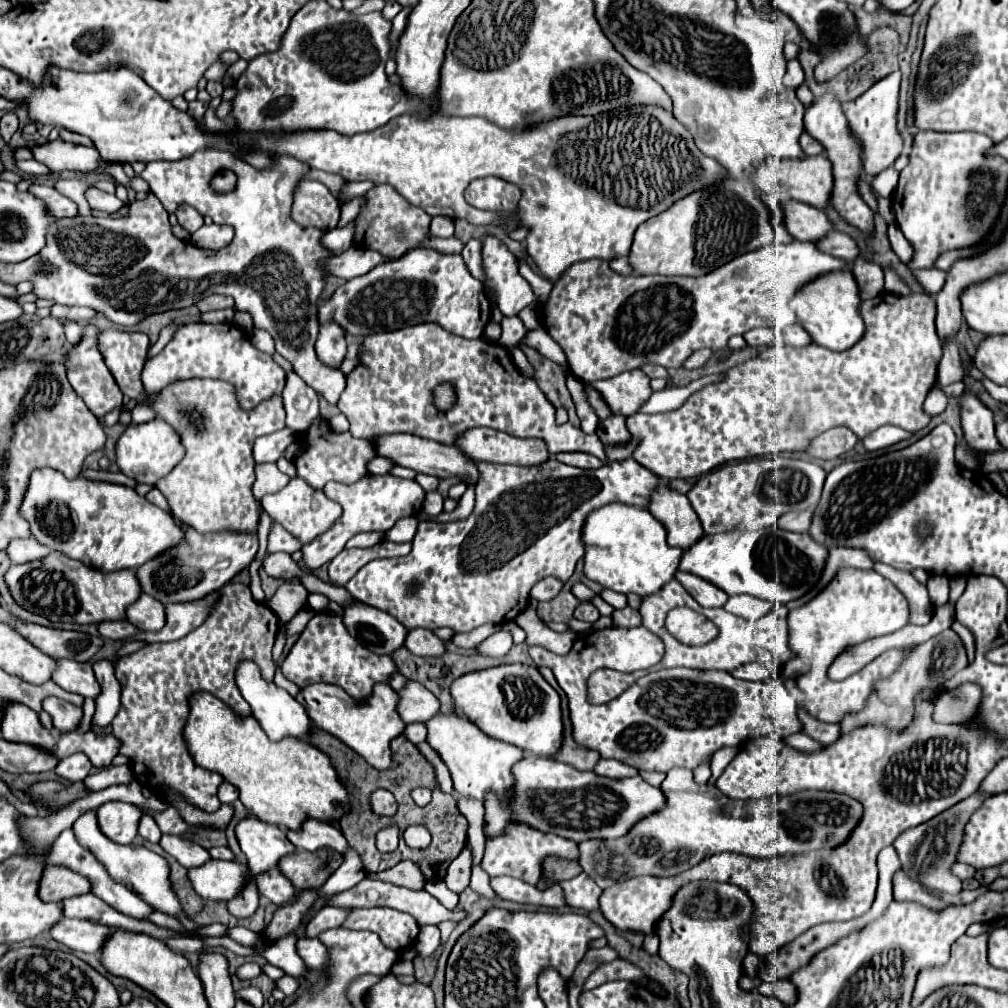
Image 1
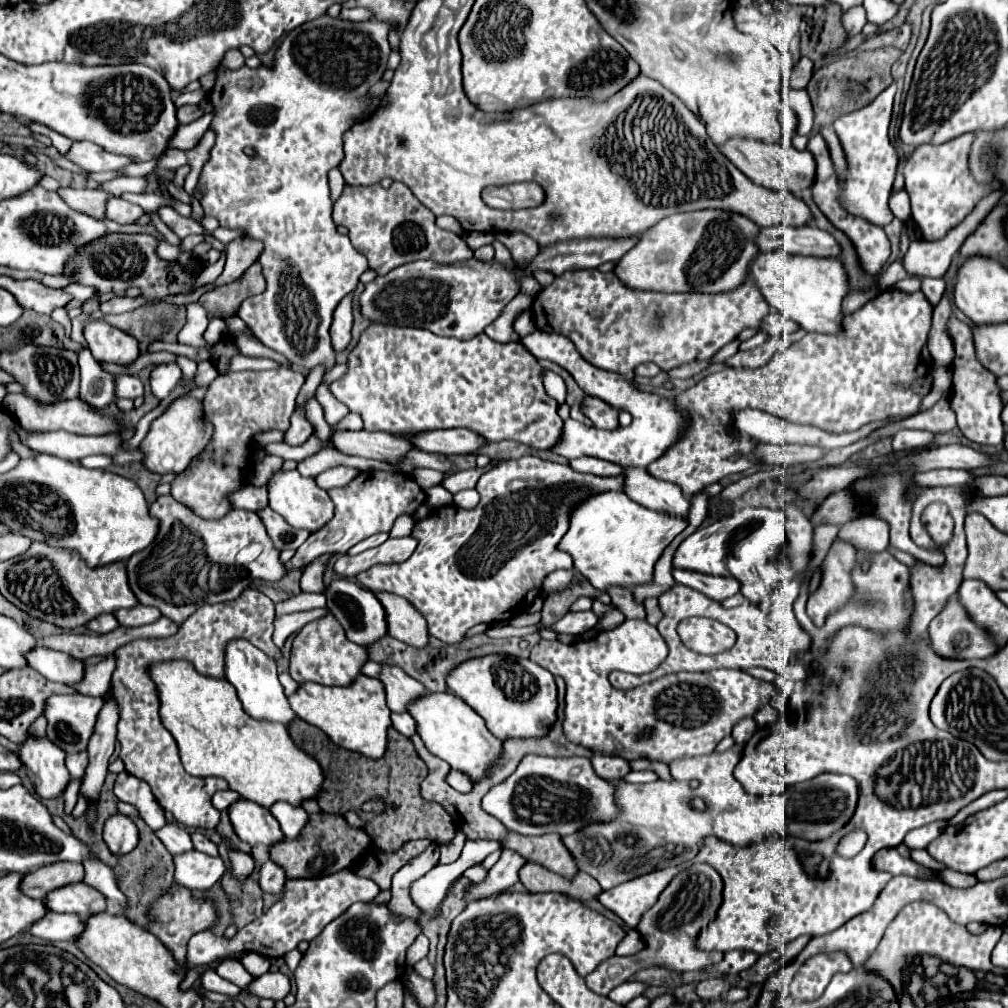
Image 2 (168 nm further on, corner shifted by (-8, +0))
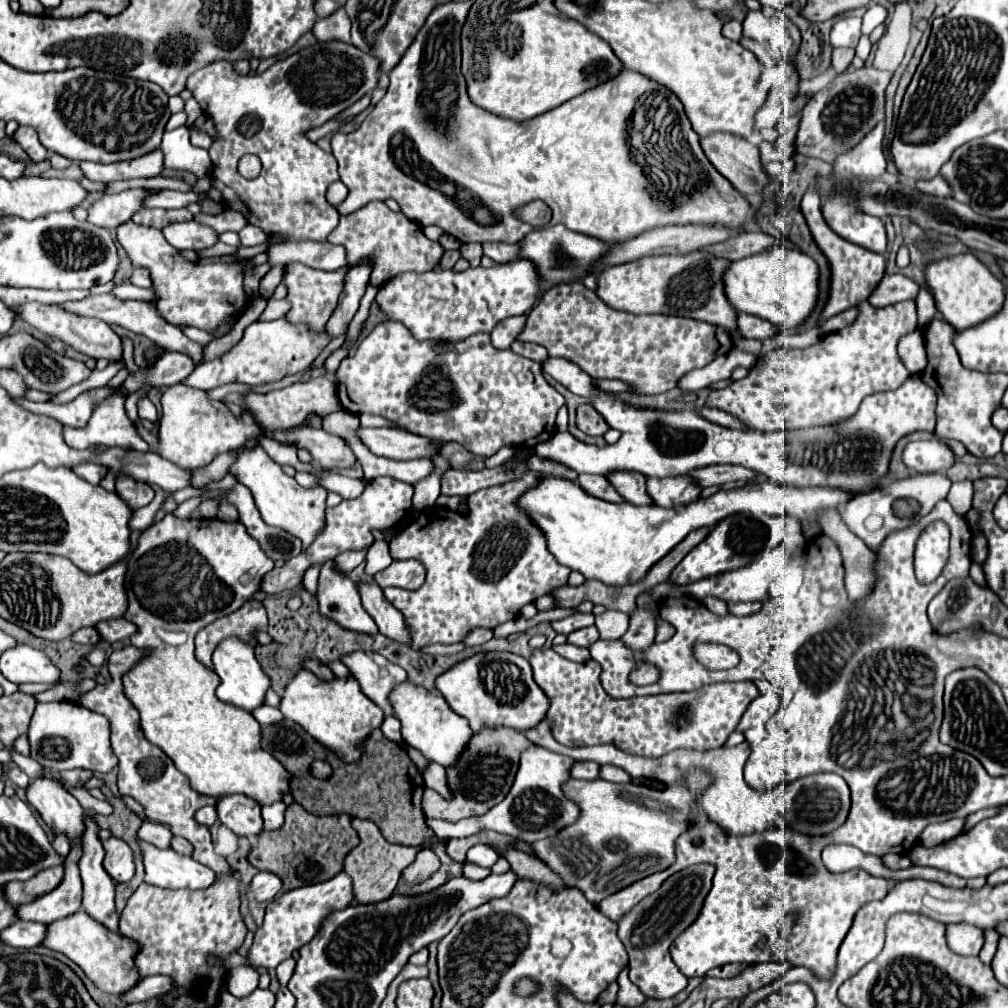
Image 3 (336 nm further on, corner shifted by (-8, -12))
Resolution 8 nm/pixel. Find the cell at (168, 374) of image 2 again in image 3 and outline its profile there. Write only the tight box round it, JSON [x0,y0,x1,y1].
[183,319,329,389]

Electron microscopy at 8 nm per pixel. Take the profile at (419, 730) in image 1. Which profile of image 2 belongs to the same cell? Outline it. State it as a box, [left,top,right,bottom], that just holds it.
[391,713,417,737]

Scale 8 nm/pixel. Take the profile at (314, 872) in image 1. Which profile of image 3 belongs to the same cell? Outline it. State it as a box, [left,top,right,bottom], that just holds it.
[249,803,359,889]

